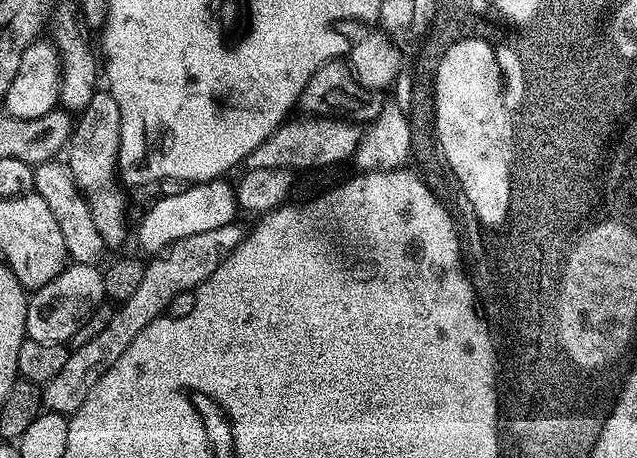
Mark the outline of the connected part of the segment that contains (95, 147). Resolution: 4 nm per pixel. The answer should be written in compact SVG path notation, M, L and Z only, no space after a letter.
M95 90L92 101L77 116L73 124L64 162L70 168L78 192L85 199L92 215L92 225L107 248L118 247L126 239L126 195L118 173L120 145L120 105L109 90Z

